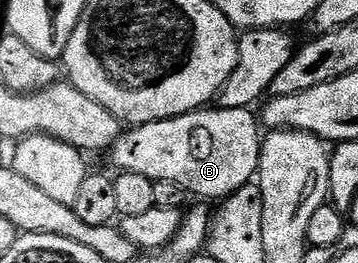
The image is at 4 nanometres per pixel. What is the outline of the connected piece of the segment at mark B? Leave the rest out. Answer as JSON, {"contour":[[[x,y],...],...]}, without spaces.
{"contour":[[[208,106],[200,108],[198,112],[190,112],[184,116],[177,118],[169,118],[161,122],[153,122],[152,124],[140,124],[132,127],[130,130],[124,131],[116,140],[115,145],[109,150],[109,157],[116,164],[119,172],[132,172],[133,174],[145,174],[145,178],[150,180],[164,180],[165,182],[177,182],[177,186],[181,186],[192,197],[204,196],[207,200],[222,201],[224,198],[232,196],[237,190],[241,190],[246,184],[252,183],[256,179],[259,170],[259,151],[263,149],[263,140],[261,132],[259,136],[259,128],[261,129],[261,120],[258,115],[254,116],[251,108],[221,108],[218,106]]]}

